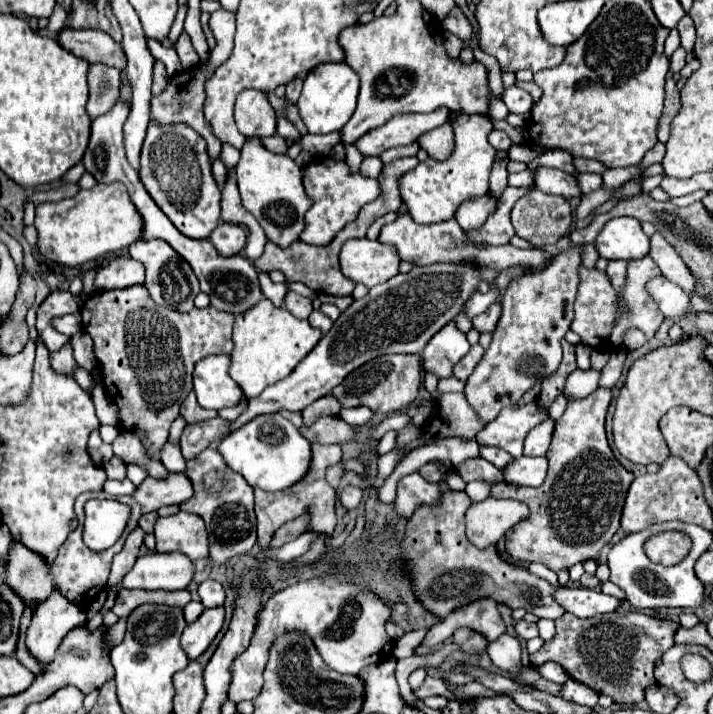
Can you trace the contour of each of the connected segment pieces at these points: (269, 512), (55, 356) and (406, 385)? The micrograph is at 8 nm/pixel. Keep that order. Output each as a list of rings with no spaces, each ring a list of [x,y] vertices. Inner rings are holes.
[[[312,444],[312,466],[310,472],[290,490],[286,492],[264,492],[260,488],[254,490],[256,494],[256,516],[258,516],[258,546],[260,548],[268,548],[270,540],[274,536],[274,532],[298,518],[308,514],[308,532],[320,532],[320,534],[328,534],[332,536],[334,528],[336,528],[336,514],[334,514],[334,506],[336,506],[336,494],[334,488],[328,484],[326,480],[326,468],[332,464],[338,464],[342,460],[342,448],[332,444],[332,446],[322,446],[322,444]]]
[[[66,344],[66,346],[62,346],[60,350],[52,352],[52,354],[50,354],[50,364],[52,364],[52,368],[54,368],[56,372],[72,374],[74,364],[76,364],[74,358],[72,358],[72,346]]]
[[[388,354],[350,372],[342,384],[338,384],[332,394],[342,402],[344,408],[352,406],[368,406],[376,414],[394,414],[408,408],[420,388],[420,356],[404,356],[404,354]]]

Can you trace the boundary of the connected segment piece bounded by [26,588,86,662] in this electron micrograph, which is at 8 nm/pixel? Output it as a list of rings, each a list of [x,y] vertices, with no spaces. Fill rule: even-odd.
[[[52,588],[50,596],[46,600],[38,602],[36,608],[34,608],[32,622],[30,622],[28,630],[26,630],[26,646],[32,652],[32,656],[36,656],[40,662],[50,662],[54,658],[54,652],[60,646],[62,638],[72,628],[82,626],[82,624],[86,624],[86,612],[78,604],[72,604],[58,588]]]

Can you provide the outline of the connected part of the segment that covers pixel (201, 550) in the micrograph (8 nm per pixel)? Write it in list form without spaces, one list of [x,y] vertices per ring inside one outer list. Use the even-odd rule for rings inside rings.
[[[178,512],[168,518],[158,518],[154,526],[154,536],[156,536],[156,552],[180,552],[190,560],[208,556],[208,532],[206,532],[204,520],[196,514]]]

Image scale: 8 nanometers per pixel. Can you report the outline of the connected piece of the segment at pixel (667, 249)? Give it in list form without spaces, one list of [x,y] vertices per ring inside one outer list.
[[[658,232],[650,240],[648,256],[658,264],[660,272],[664,272],[664,276],[668,276],[670,282],[684,288],[684,292],[688,292],[688,296],[692,298],[692,294],[694,294],[694,278],[692,278],[690,270],[678,258],[674,248],[670,244],[666,244],[666,240]]]

